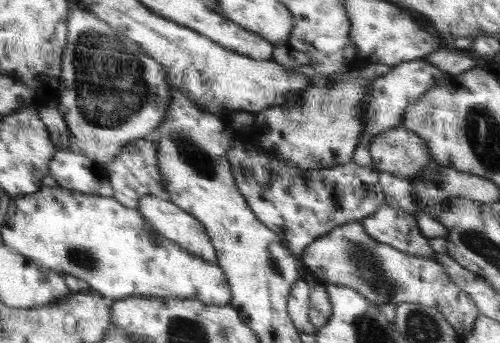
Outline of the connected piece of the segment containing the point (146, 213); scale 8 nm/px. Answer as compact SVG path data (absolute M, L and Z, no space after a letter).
M146 195L138 201L137 210L159 234L175 241L192 254L216 264L216 250L206 226L192 214L180 209L169 199Z

